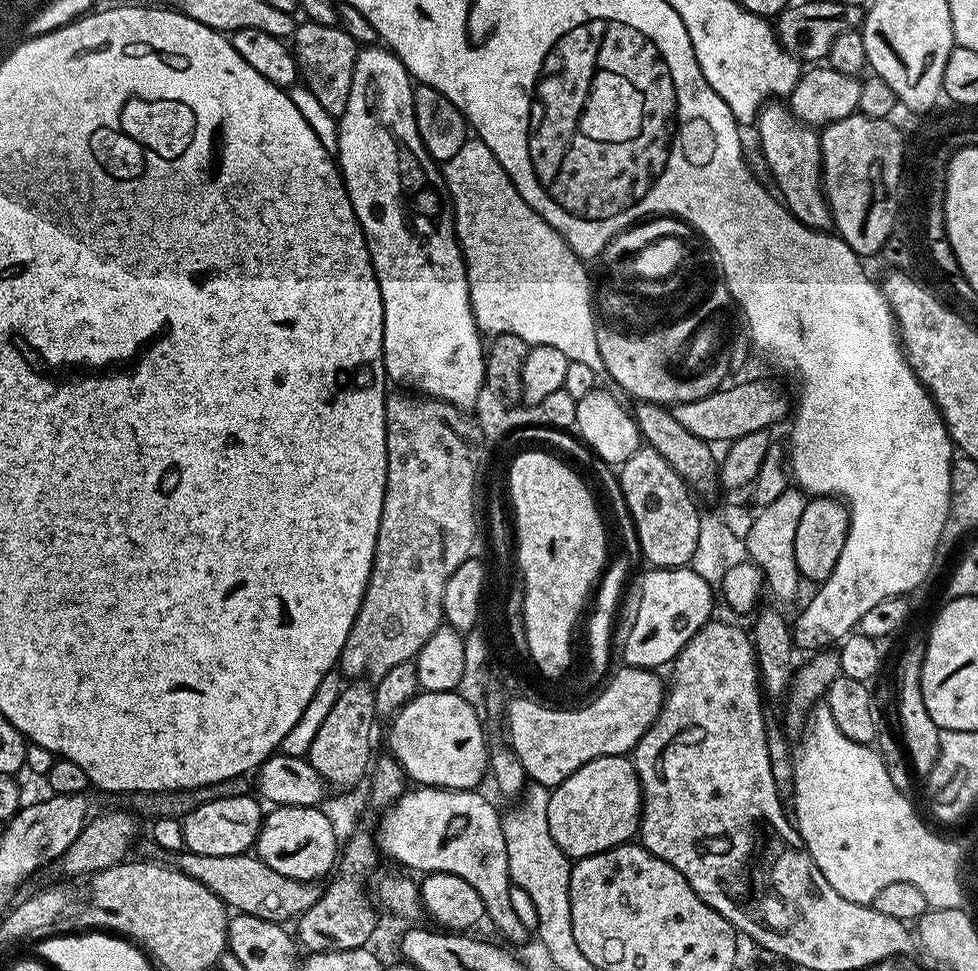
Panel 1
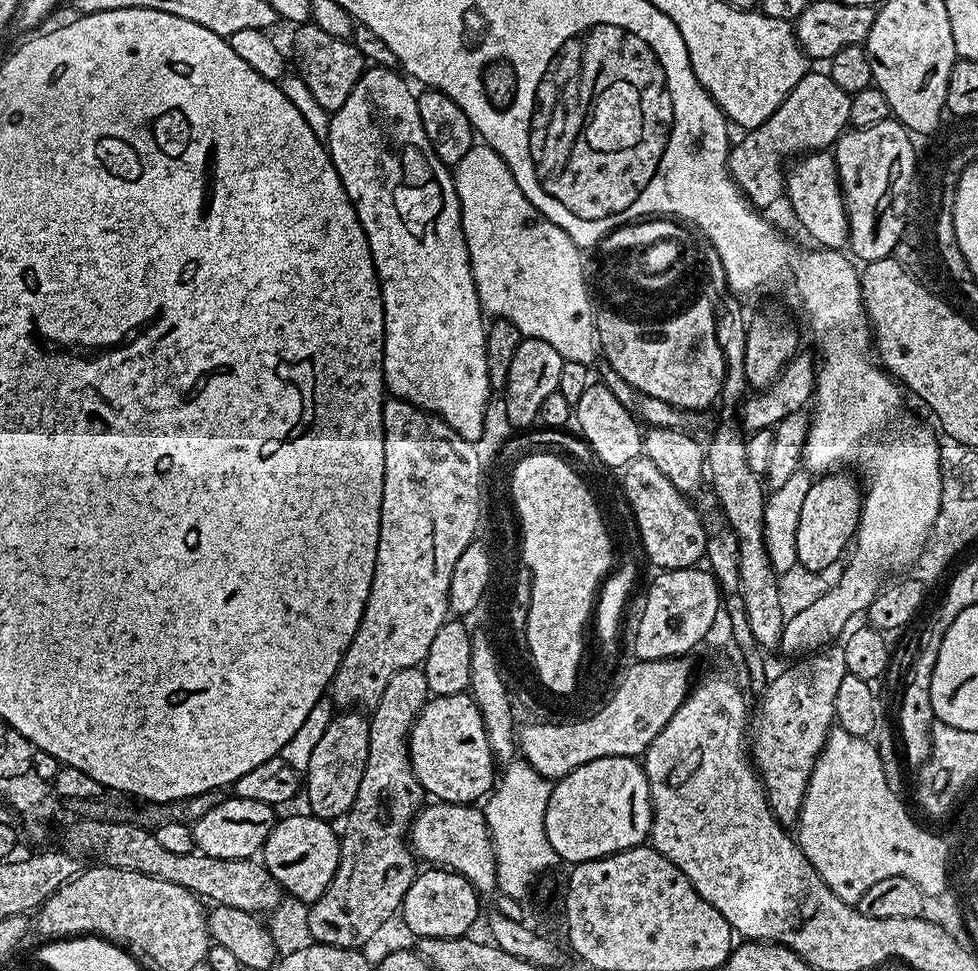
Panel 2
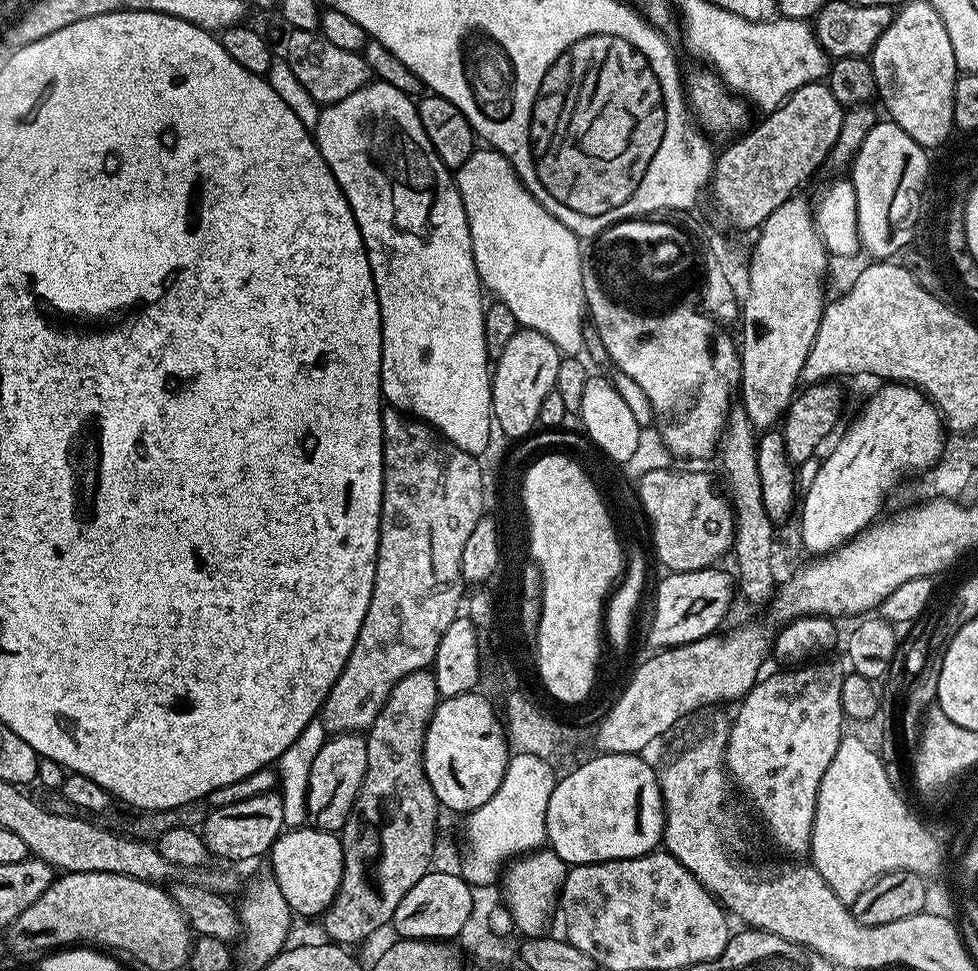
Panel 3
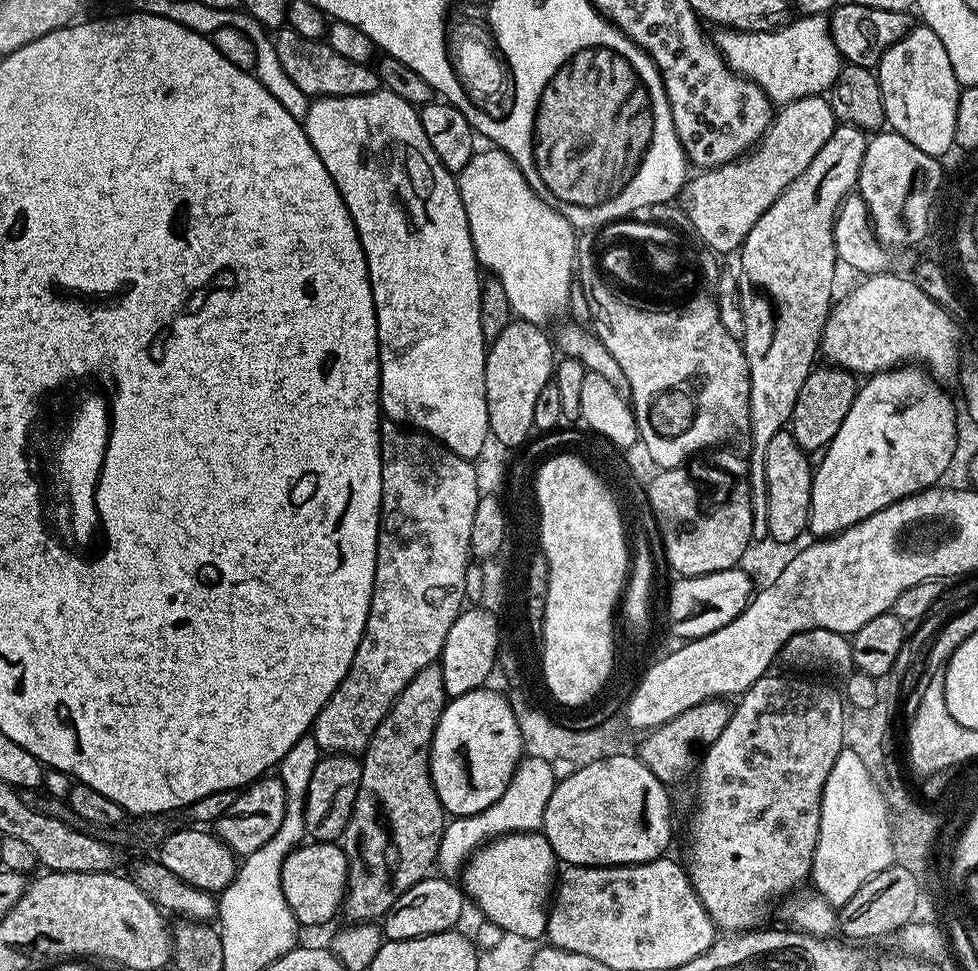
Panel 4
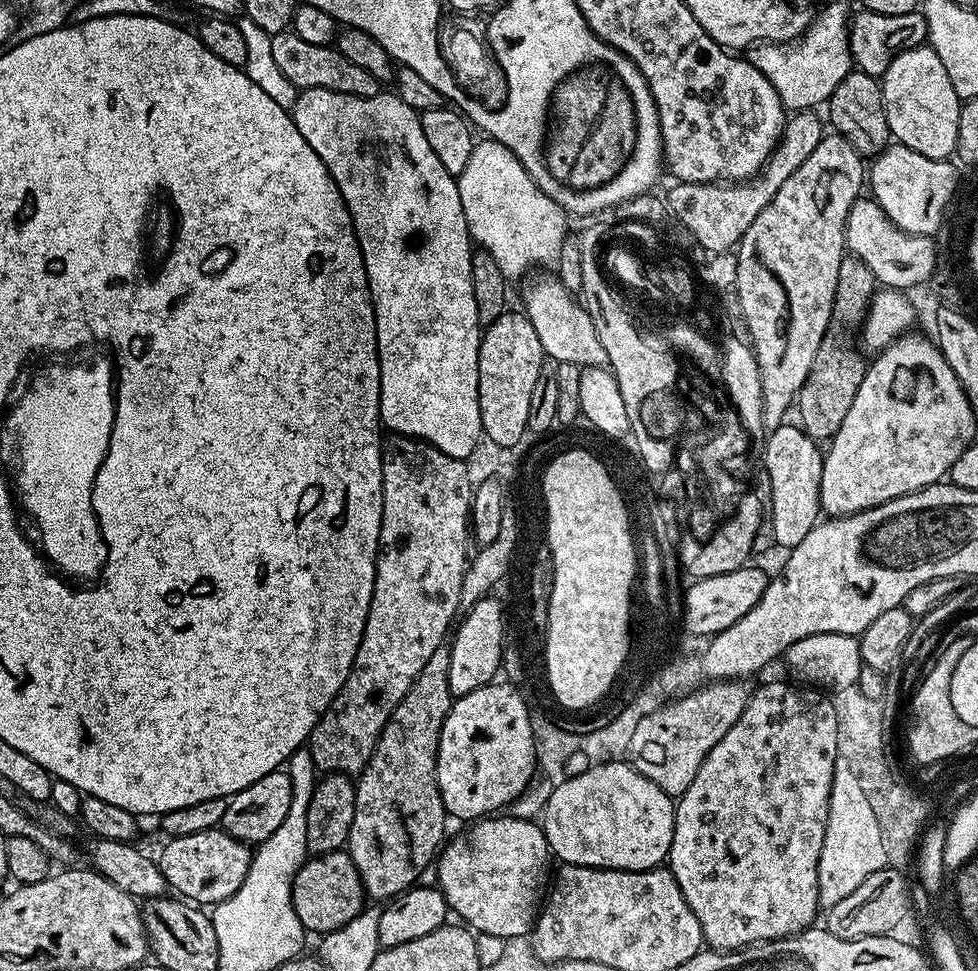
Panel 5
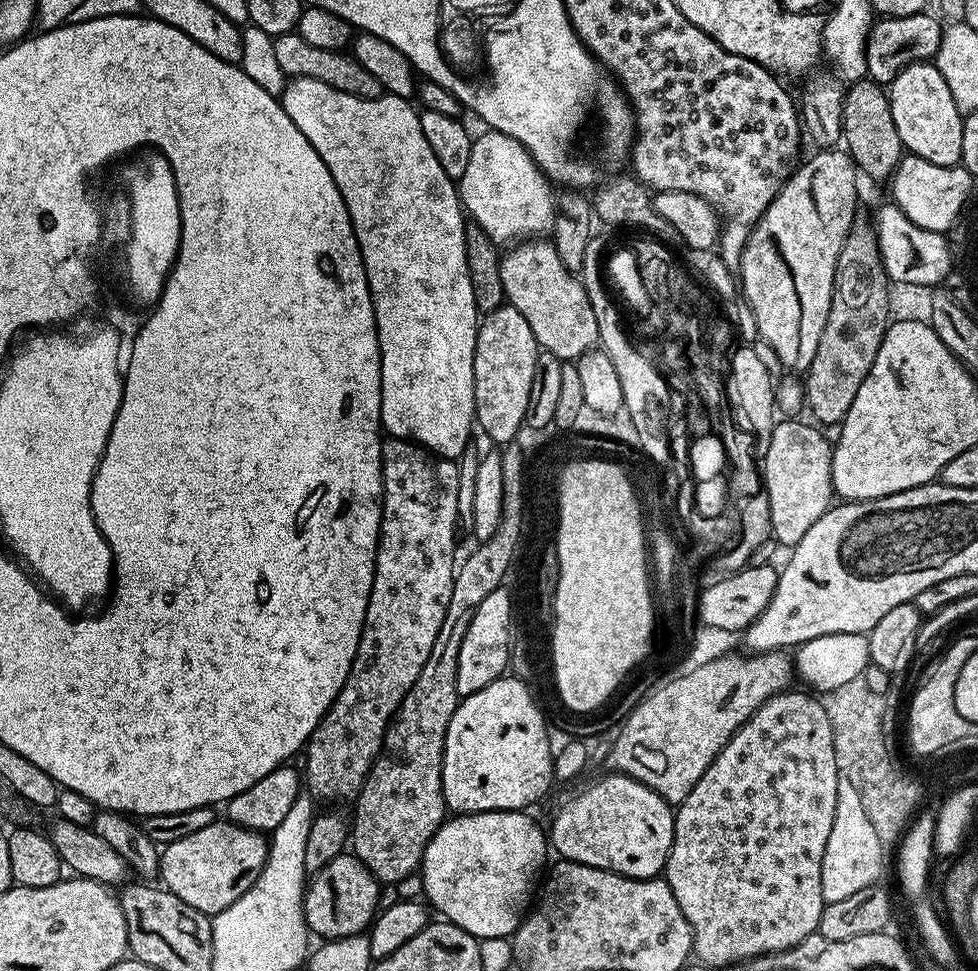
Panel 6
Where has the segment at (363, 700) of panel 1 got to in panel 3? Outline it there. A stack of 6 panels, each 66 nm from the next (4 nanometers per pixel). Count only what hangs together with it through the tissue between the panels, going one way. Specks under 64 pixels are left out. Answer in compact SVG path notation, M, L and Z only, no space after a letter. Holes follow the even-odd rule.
M337 733L324 741L311 763L307 787L307 823L322 832L343 831L360 793L367 766L366 738L359 733Z

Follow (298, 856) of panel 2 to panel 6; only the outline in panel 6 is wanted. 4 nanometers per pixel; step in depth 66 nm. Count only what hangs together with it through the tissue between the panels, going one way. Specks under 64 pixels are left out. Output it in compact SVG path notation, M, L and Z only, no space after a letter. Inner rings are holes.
M356 855L334 858L307 881L304 889L304 917L309 929L330 940L361 935L378 915L379 887L372 871Z

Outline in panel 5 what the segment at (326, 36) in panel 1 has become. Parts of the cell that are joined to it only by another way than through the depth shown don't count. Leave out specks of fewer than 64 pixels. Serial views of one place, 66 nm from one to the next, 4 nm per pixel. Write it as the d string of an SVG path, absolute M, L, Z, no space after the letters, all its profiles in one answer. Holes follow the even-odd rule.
M289 30L272 36L271 53L274 54L275 63L282 70L282 74L286 74L290 82L294 82L297 90L321 88L362 98L381 95L382 81L374 78L374 74L367 70L362 70L355 62L349 62L335 46L314 46Z

